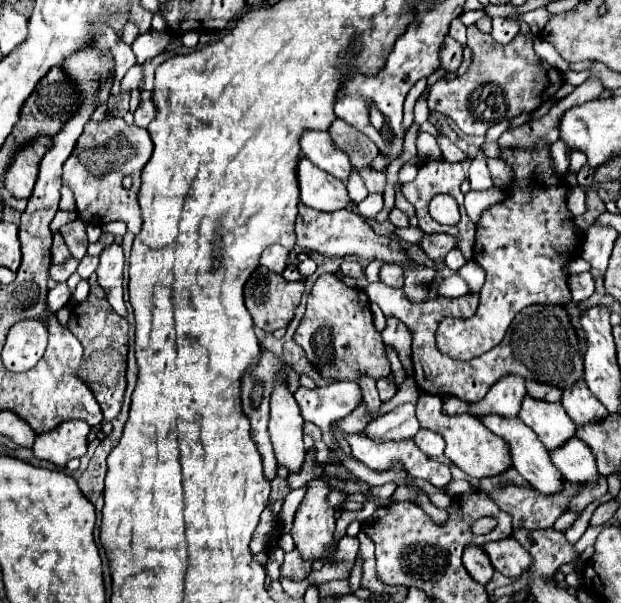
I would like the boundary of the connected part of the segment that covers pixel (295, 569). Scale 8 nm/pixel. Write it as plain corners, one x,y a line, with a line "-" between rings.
297,551
285,553
285,561
281,565
281,575
291,579
291,581
303,581
307,579
311,573
311,565
305,563

